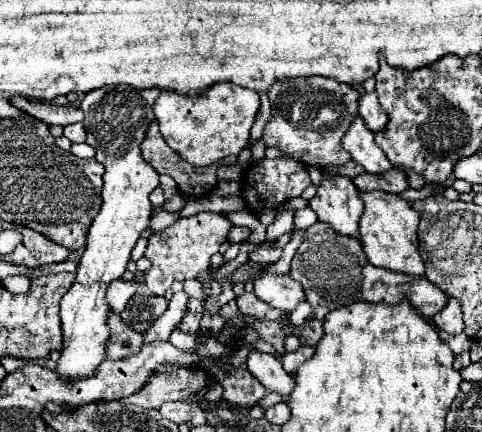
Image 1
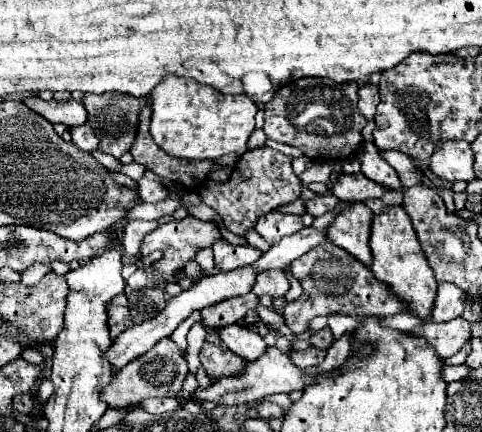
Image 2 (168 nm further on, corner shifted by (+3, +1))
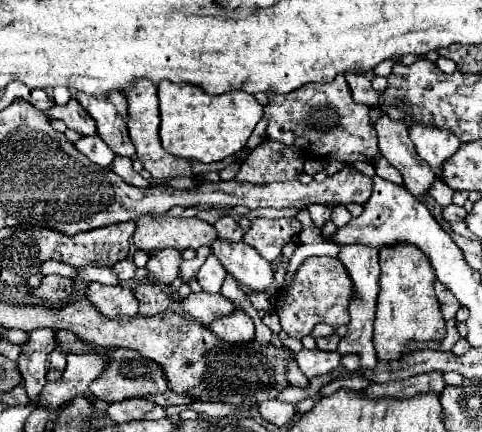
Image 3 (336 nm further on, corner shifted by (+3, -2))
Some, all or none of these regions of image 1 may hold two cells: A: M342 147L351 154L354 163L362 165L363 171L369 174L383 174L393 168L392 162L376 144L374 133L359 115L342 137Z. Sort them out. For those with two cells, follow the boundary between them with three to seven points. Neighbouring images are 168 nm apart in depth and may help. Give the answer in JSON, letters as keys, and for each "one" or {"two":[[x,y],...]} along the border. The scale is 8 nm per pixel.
{"A":"one"}

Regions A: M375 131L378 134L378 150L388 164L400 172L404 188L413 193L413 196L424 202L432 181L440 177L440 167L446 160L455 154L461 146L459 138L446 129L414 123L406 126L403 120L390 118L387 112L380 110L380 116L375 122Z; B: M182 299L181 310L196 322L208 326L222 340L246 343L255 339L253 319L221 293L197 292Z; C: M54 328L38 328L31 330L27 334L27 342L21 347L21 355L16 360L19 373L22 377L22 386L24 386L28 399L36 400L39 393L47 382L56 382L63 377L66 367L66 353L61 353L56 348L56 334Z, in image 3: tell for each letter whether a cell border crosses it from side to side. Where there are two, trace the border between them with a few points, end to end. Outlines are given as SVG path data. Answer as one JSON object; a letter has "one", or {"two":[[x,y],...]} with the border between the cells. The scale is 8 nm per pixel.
{"A":{"two":[[408,127],[408,135],[416,153],[435,172],[437,177]]},"B":{"two":[[238,310],[218,317],[209,326]]},"C":{"two":[[54,348],[49,354],[48,368],[45,374],[45,378],[48,381]]}}

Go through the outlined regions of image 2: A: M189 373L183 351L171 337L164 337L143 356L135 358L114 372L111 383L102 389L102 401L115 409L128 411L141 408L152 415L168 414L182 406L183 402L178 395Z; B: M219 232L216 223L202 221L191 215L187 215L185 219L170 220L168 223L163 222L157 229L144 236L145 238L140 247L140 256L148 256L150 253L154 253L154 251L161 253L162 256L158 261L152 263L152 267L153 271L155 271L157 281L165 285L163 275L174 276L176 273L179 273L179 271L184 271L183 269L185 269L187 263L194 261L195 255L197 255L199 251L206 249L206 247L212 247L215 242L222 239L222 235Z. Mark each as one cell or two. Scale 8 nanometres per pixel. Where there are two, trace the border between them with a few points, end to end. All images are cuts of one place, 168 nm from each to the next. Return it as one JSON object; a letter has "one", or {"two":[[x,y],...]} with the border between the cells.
{"A":{"two":[[177,397],[148,397],[139,405],[140,407]]},"B":"one"}

